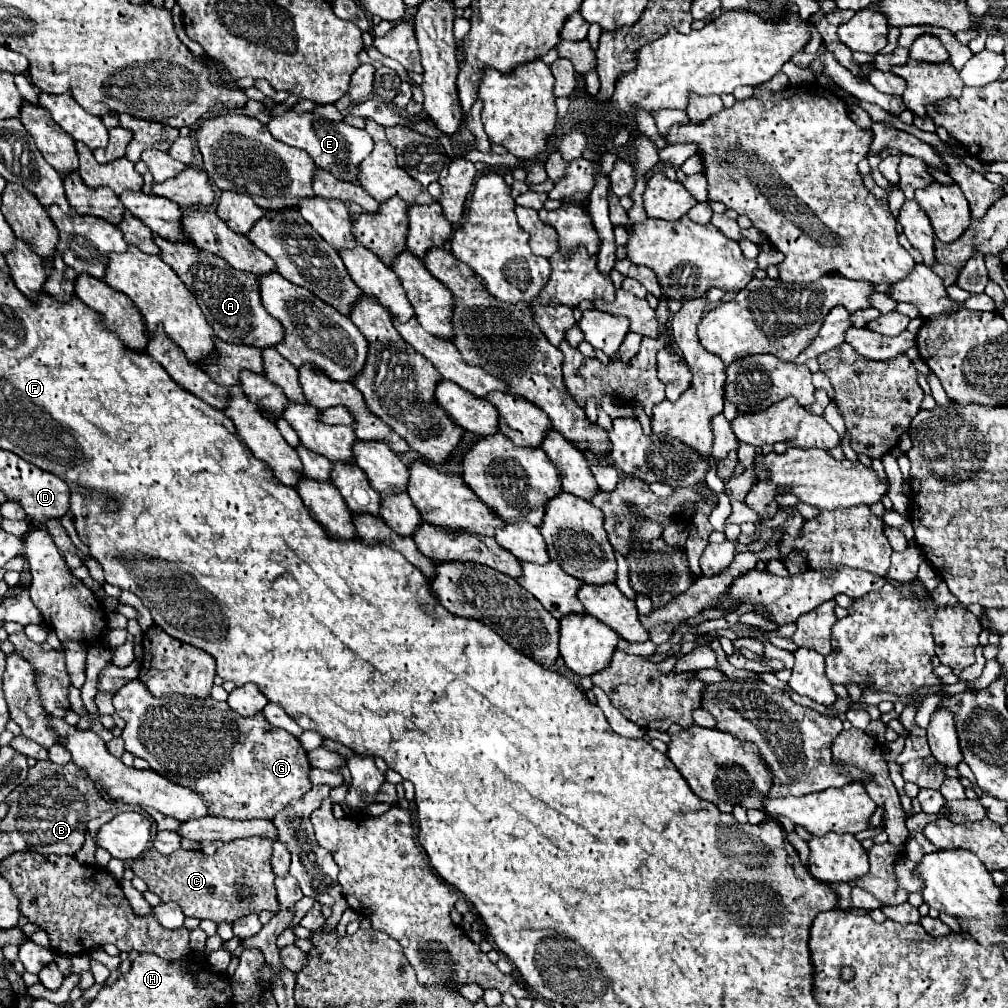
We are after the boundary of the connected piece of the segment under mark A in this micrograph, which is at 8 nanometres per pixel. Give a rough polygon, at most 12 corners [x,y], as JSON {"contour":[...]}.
{"contour":[[154,239],[218,339],[282,343],[258,277],[194,245]]}

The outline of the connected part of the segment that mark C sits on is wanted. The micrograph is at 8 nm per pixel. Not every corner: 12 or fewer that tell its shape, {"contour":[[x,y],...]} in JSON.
{"contour":[[272,841],[146,849],[132,871],[186,917],[278,911]]}

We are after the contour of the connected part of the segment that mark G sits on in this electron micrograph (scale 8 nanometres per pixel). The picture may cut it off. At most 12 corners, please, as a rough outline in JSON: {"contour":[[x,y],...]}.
{"contour":[[114,695],[124,749],[214,817],[310,791],[294,735],[212,697]]}

